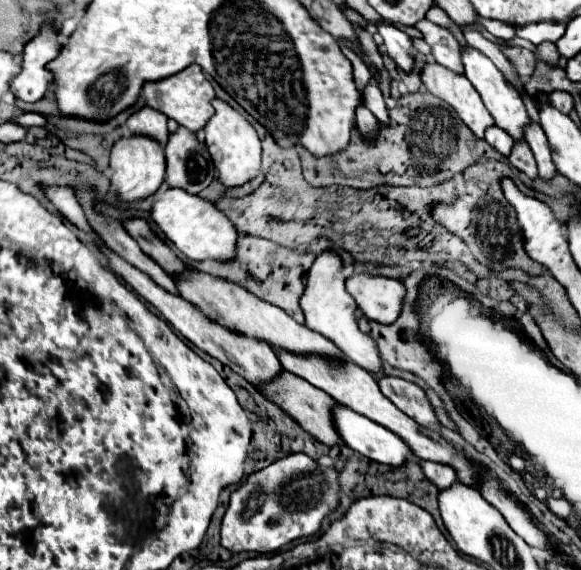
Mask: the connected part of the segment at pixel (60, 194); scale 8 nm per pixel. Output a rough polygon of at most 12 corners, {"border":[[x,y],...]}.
{"border":[[45,188],[47,198],[79,230],[97,236],[73,192]]}

